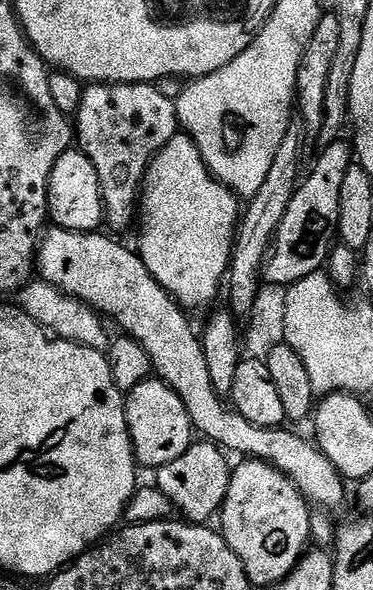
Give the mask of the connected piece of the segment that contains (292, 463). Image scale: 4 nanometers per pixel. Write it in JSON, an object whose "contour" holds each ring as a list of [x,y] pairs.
{"contour":[[[52,227],[44,235],[37,253],[37,272],[42,280],[57,286],[67,296],[80,300],[82,304],[88,304],[102,317],[113,319],[126,335],[133,337],[141,346],[145,346],[145,354],[149,354],[154,375],[173,389],[185,402],[185,410],[189,410],[191,427],[199,432],[204,441],[218,444],[220,448],[239,458],[263,460],[266,464],[272,464],[277,470],[281,470],[299,488],[299,492],[312,505],[320,504],[323,508],[335,508],[343,500],[343,487],[345,481],[339,475],[338,470],[325,458],[325,454],[310,439],[302,440],[295,432],[287,432],[282,428],[258,428],[253,422],[245,422],[241,414],[232,410],[225,403],[224,397],[213,390],[213,382],[209,382],[209,366],[205,362],[205,350],[197,328],[191,325],[191,320],[186,311],[173,299],[160,284],[155,281],[153,274],[145,266],[145,262],[139,257],[138,251],[126,248],[118,244],[110,235],[103,236],[102,231],[74,232],[64,228]]]}

